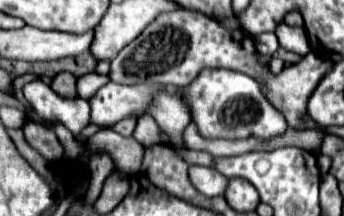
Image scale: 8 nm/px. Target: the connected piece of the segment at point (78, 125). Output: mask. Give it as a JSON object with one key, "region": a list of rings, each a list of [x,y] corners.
{"region":[[[33,80],[23,86],[23,94],[31,108],[39,110],[39,116],[51,122],[63,122],[73,136],[77,136],[89,124],[89,102],[83,98],[65,100],[57,96],[43,80]]]}

